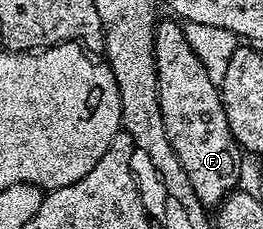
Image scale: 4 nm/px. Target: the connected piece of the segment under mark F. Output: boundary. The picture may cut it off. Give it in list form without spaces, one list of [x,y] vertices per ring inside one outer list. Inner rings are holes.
[[[160,20],[155,27],[155,58],[157,59],[157,75],[159,76],[159,98],[161,99],[161,119],[165,123],[165,135],[169,135],[169,143],[173,147],[173,151],[177,155],[177,159],[181,163],[181,167],[185,167],[185,175],[189,175],[189,183],[193,183],[193,191],[197,191],[197,199],[201,199],[201,203],[208,207],[217,207],[220,203],[236,192],[239,181],[239,168],[243,165],[244,154],[241,152],[239,145],[233,139],[233,131],[229,131],[229,119],[225,119],[225,107],[221,96],[220,86],[213,83],[213,79],[209,79],[209,74],[205,72],[205,67],[201,67],[201,59],[197,59],[193,47],[189,47],[189,43],[183,34],[183,25],[178,20],[171,21]]]

